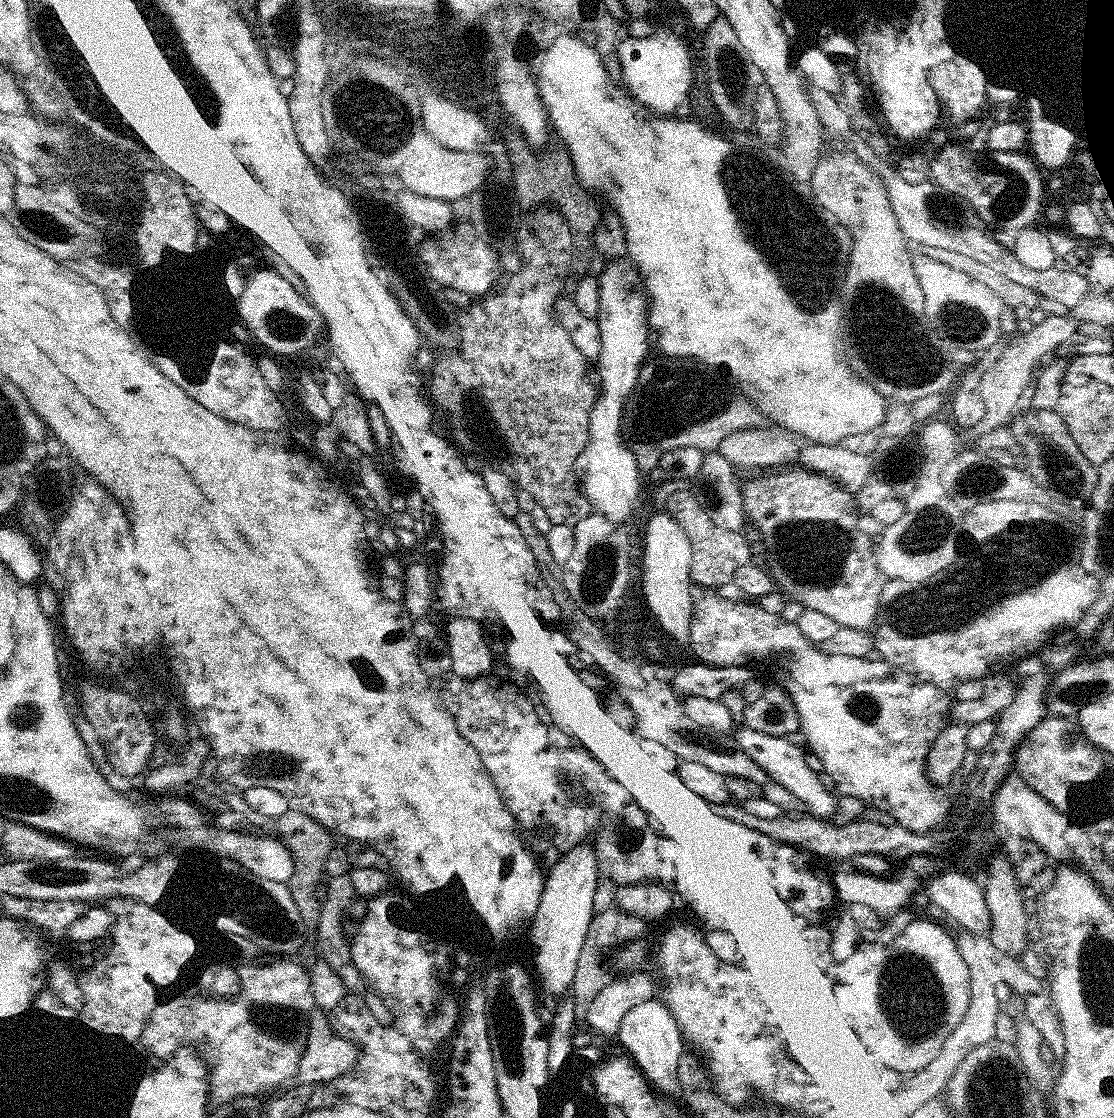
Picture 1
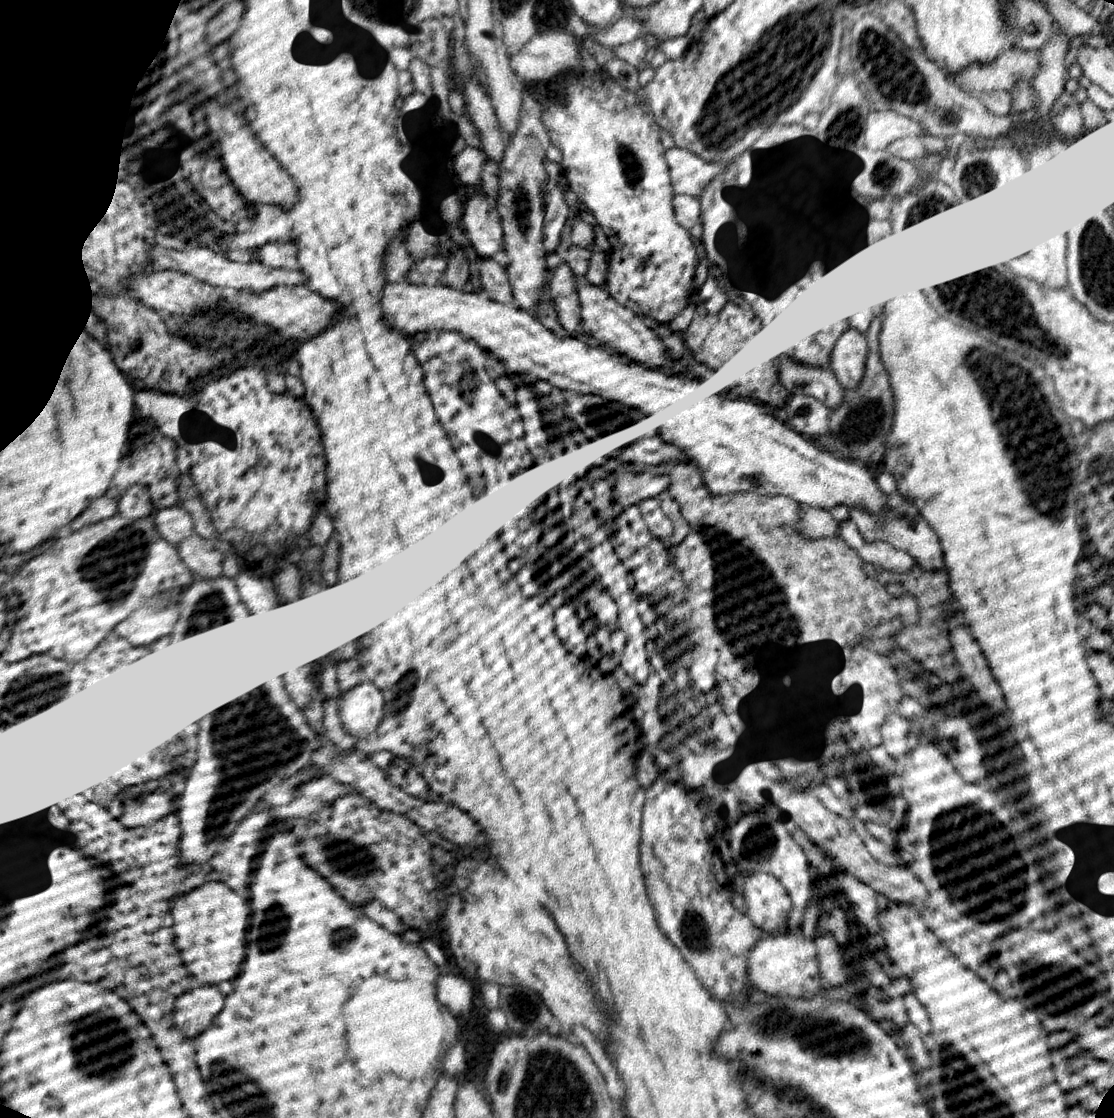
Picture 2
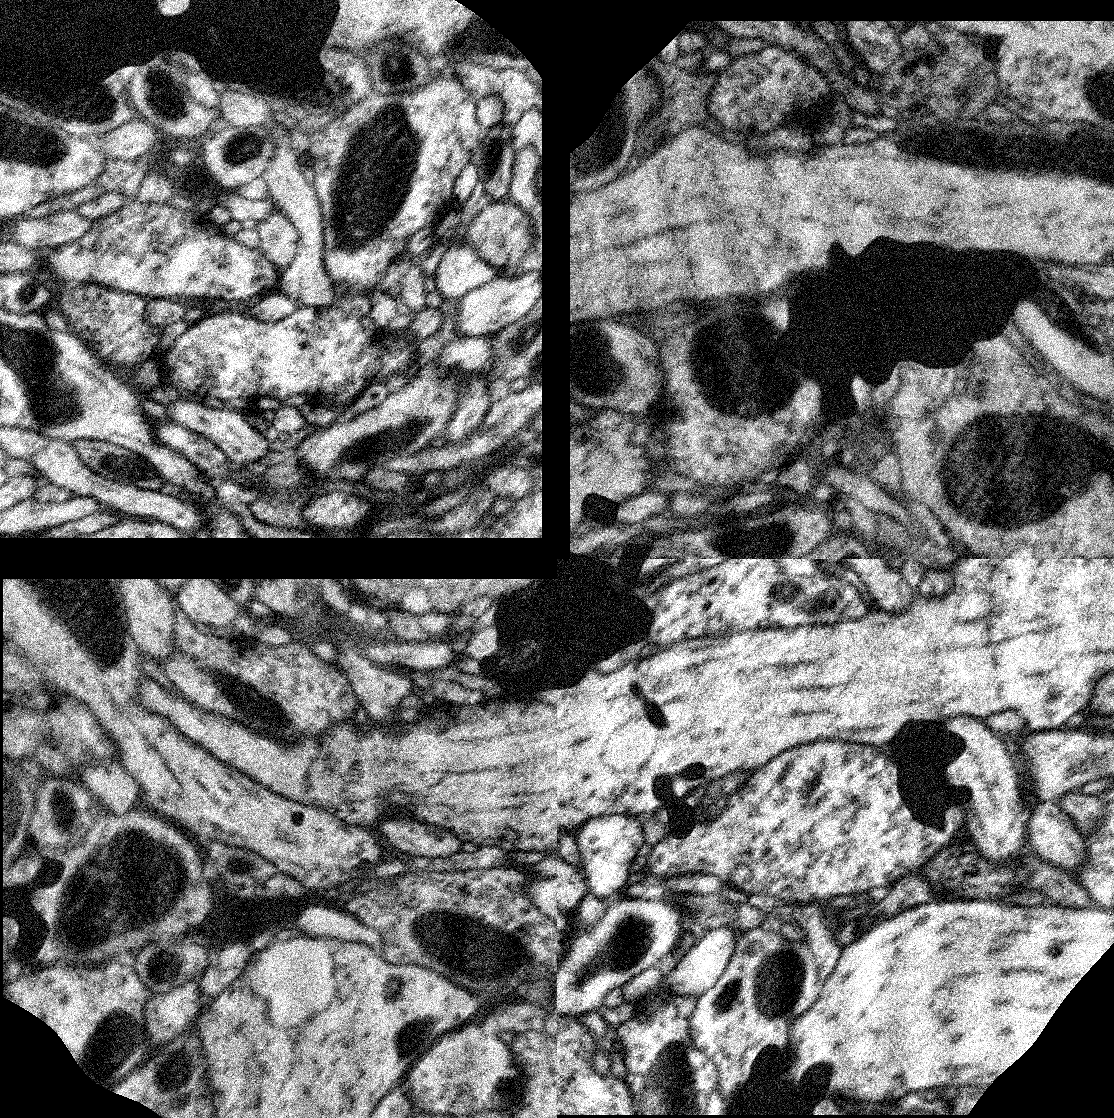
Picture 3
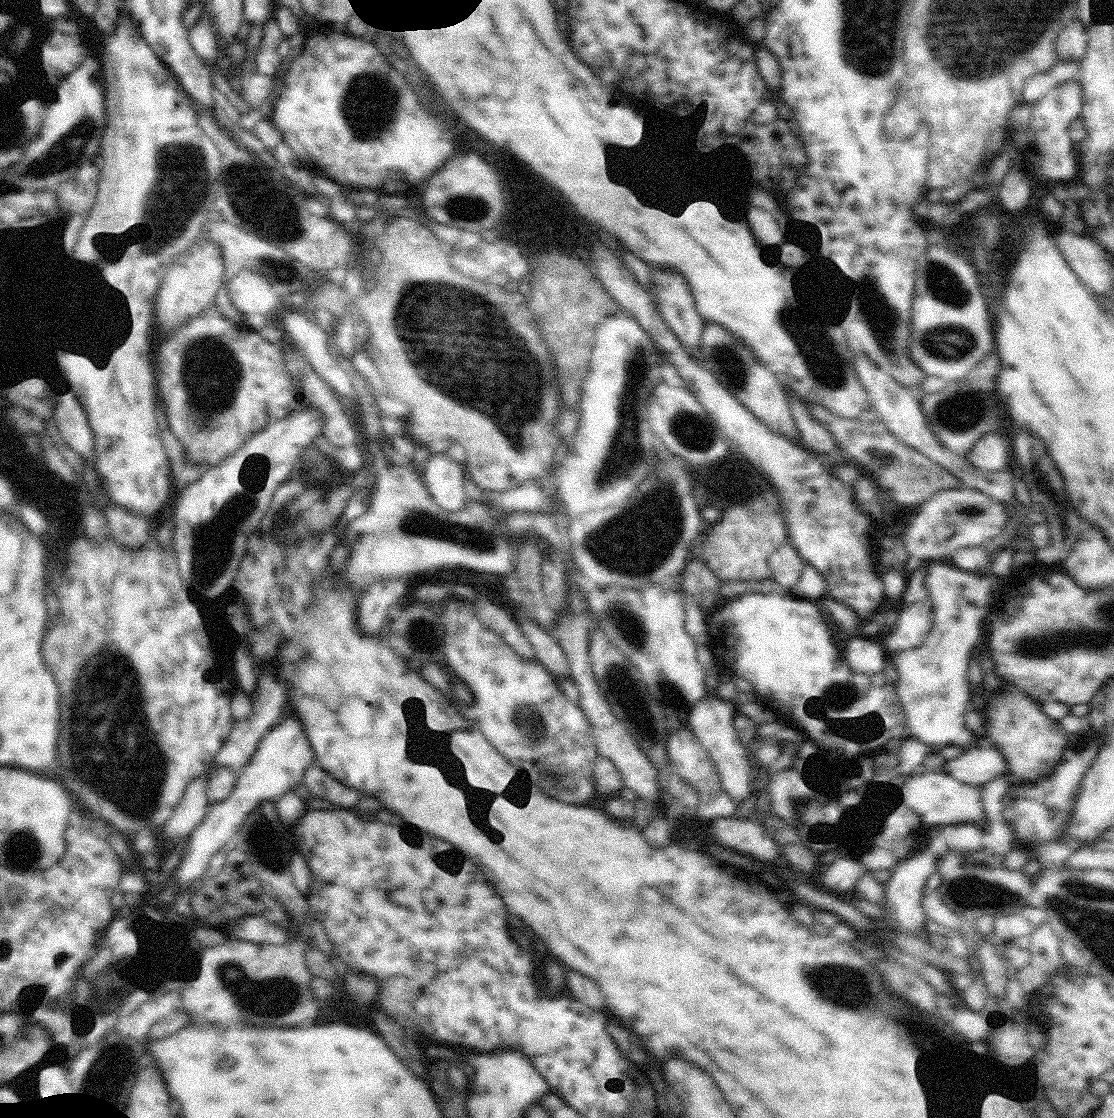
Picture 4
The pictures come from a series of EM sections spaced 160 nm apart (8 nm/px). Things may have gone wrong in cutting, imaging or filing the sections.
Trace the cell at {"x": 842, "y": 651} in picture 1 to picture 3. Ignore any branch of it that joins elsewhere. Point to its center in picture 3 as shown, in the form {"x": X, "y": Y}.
{"x": 305, "y": 283}

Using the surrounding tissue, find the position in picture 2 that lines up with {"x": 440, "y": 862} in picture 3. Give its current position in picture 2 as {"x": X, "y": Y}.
{"x": 452, "y": 834}

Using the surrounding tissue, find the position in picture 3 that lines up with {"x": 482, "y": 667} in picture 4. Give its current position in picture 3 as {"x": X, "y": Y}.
{"x": 690, "y": 596}

